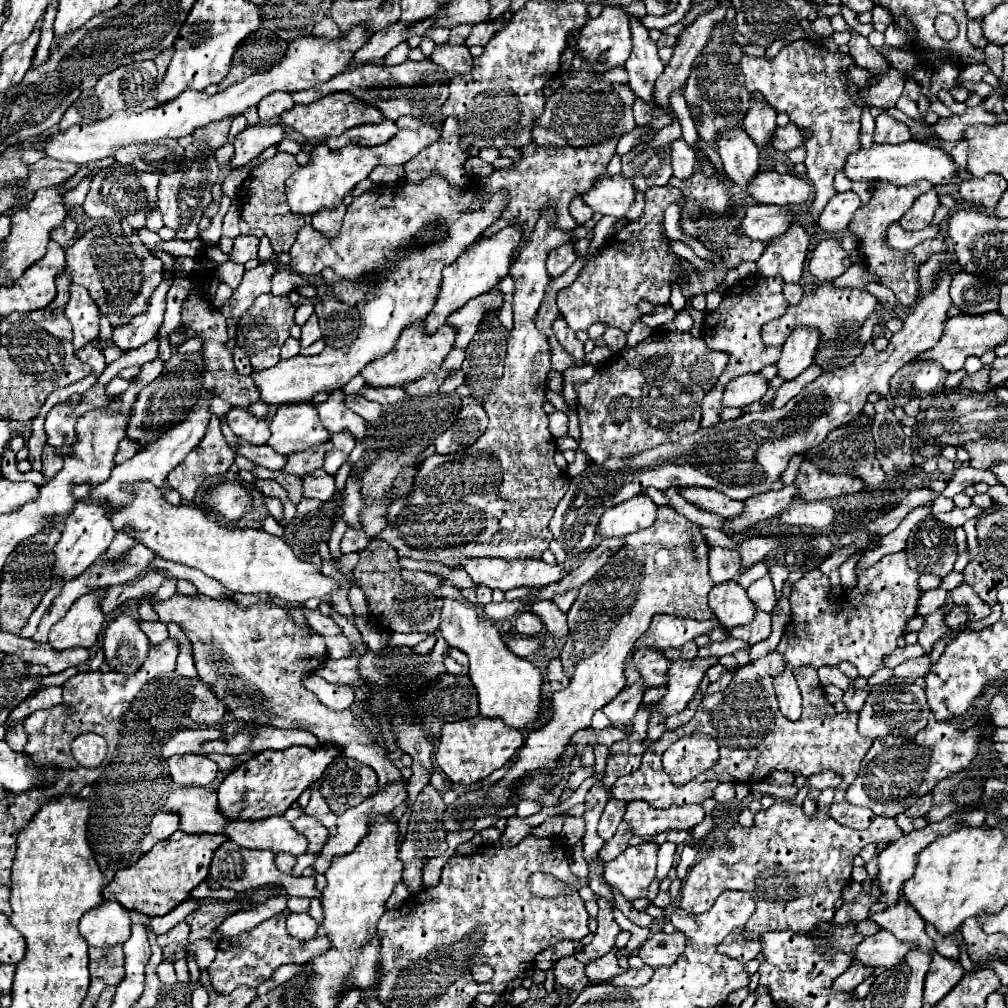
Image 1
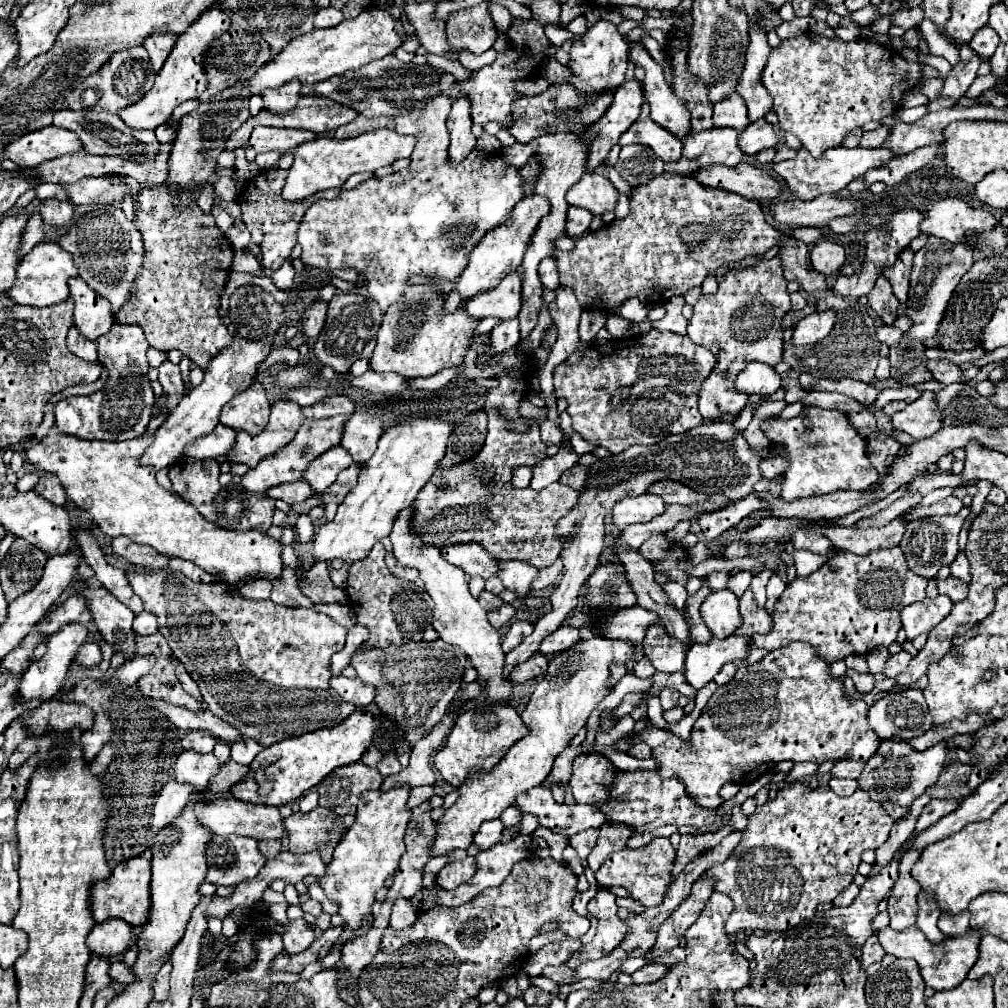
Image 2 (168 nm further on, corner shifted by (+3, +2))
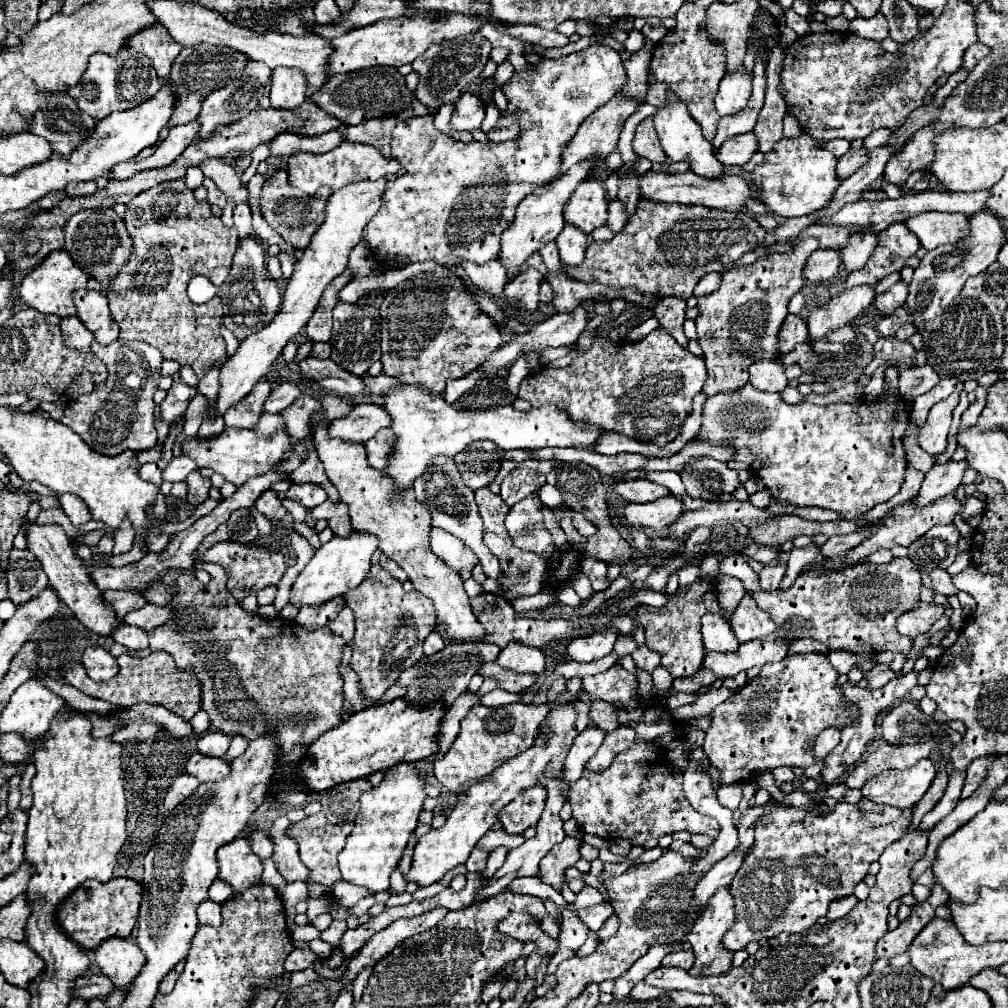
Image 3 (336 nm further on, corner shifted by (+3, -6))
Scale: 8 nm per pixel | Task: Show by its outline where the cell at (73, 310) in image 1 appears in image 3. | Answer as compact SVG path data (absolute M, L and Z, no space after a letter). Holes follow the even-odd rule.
M79 288L73 298L77 304L77 316L93 332L95 340L101 344L115 342L119 336L119 326L111 318L111 312L107 306L107 296L97 290Z

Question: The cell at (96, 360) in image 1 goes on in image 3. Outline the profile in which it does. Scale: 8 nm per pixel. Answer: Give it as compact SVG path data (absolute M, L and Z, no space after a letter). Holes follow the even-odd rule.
M73 314L69 318L61 320L61 330L63 330L63 340L69 348L75 350L91 350L91 342L93 342L93 334L89 334L87 326Z

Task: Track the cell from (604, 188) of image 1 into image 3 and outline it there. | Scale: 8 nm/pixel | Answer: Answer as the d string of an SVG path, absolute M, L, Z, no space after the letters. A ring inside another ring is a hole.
M593 178L581 182L565 206L565 222L577 226L585 234L591 234L593 228L603 226L605 220L607 200L603 184Z

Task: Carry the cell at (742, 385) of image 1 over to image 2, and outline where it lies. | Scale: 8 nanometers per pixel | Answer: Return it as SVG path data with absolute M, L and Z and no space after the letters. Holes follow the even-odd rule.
M749 362L741 370L741 374L737 374L735 386L737 386L737 390L741 390L743 394L749 394L749 396L751 394L769 396L781 386L781 378L771 366L765 366L763 362Z

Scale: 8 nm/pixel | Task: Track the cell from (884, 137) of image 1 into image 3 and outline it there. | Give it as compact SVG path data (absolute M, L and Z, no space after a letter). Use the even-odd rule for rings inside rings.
M867 148L853 150L853 152L847 152L845 156L841 156L837 162L837 178L845 180L845 178L849 178L849 174L857 172L867 162L865 154L867 154Z

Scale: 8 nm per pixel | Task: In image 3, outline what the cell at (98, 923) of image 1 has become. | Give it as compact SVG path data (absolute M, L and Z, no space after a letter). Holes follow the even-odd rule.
M109 938L99 948L95 948L95 958L101 972L115 984L117 990L129 992L133 978L145 966L145 956L141 948L127 938Z

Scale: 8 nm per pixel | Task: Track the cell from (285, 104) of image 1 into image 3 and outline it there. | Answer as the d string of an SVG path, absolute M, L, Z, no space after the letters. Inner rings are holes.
M277 68L271 76L271 106L293 110L305 102L305 74L293 68Z

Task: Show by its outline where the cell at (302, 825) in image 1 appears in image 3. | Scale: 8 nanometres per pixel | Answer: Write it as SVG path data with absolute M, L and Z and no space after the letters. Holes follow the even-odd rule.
M323 812L315 814L315 816L307 816L305 820L291 826L289 834L299 844L301 862L309 868L307 882L315 882L315 884L321 884L325 888L331 888L337 880L341 880L339 866L337 866L337 854L343 850L345 838L351 830L353 830L353 824L339 824L339 826L331 824Z

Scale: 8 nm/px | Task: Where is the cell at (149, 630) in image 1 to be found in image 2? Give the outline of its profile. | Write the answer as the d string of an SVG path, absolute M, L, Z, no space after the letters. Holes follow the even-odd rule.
M141 612L135 616L135 622L133 622L133 630L135 634L139 636L145 636L145 634L157 634L157 618L153 618L153 614L149 612Z

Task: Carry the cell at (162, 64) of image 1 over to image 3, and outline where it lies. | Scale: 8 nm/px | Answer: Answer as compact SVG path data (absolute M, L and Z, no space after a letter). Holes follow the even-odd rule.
M153 22L147 28L133 34L133 38L129 38L125 46L135 48L137 52L149 56L159 78L169 76L171 64L181 52L181 46L171 38L171 34L159 22Z

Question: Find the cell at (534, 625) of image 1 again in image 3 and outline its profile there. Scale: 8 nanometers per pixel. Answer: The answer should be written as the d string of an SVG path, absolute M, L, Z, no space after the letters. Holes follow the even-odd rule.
M511 642L501 650L497 664L517 674L543 674L547 670L545 654L539 648L521 646L517 642Z

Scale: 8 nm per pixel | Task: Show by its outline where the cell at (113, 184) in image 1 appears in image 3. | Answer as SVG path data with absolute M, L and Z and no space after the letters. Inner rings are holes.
M95 181L69 182L65 188L67 196L83 196L83 194L93 194L98 189Z

